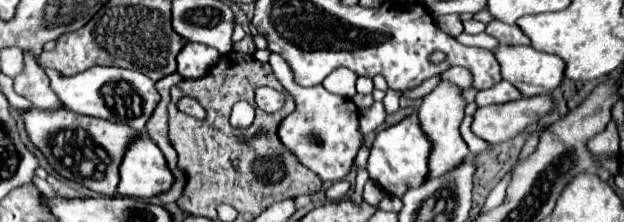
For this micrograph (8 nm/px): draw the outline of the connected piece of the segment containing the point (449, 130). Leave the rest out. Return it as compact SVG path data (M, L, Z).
M440 82L430 94L422 98L422 106L418 108L418 118L422 130L434 142L434 152L430 154L430 176L438 176L452 170L470 152L458 130L464 118L464 108L466 108L466 100L462 98L462 90L452 82Z

